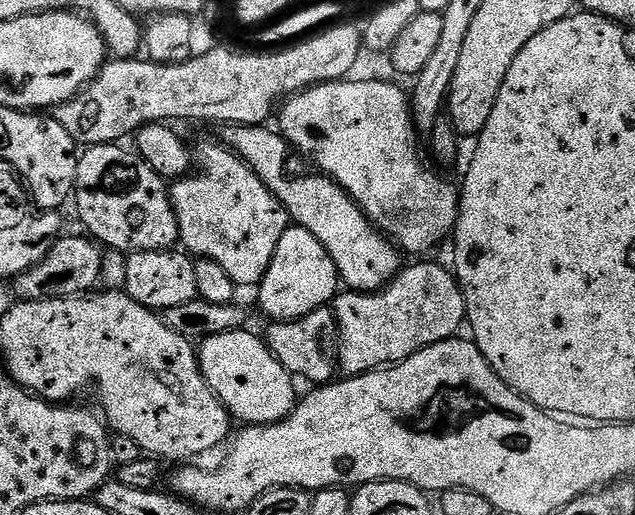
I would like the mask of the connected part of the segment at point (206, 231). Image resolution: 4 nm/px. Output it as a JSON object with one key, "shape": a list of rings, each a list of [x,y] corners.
{"shape":[[[206,141],[196,149],[196,171],[175,180],[170,189],[170,201],[178,220],[178,236],[195,258],[215,261],[224,267],[234,284],[257,286],[274,258],[280,235],[291,224],[288,211],[278,201],[274,192],[258,177],[256,171],[246,164],[233,149],[225,144]]]}

